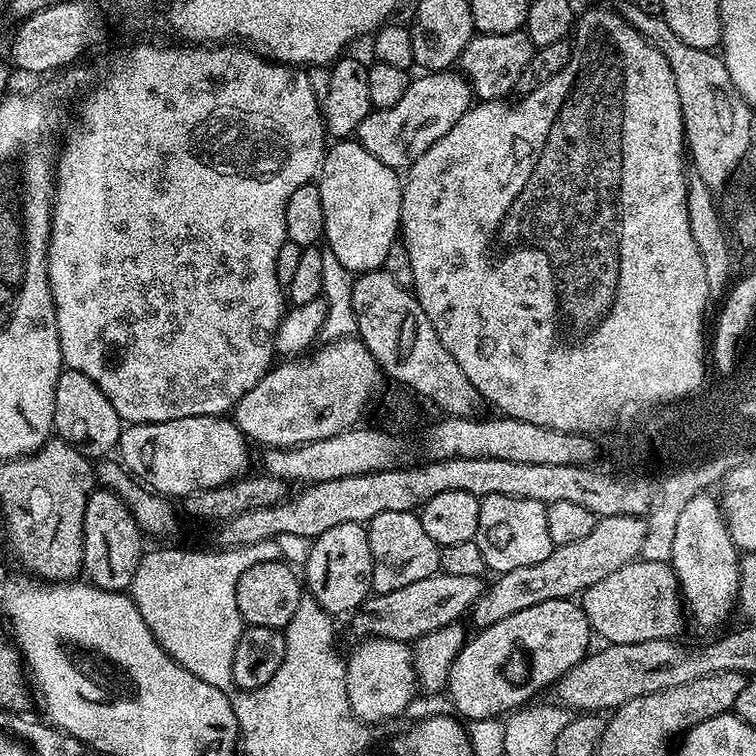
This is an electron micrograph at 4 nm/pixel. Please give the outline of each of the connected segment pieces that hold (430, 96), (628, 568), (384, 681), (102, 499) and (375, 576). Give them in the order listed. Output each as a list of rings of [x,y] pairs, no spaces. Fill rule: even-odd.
[[[445,70],[443,72],[425,71],[420,77],[409,79],[406,86],[406,94],[394,106],[385,108],[373,108],[366,118],[362,118],[362,126],[354,134],[354,138],[378,162],[386,162],[386,166],[397,170],[407,170],[412,163],[434,146],[462,114],[472,107],[474,97],[472,88],[467,79],[459,71]]]
[[[631,560],[622,570],[614,570],[614,574],[587,588],[582,607],[593,633],[608,644],[670,640],[679,637],[680,627],[686,624],[676,571],[671,563],[662,561]]]
[[[364,638],[346,660],[346,698],[357,720],[375,726],[379,720],[396,716],[418,692],[416,669],[412,667],[412,651],[398,640]]]
[[[97,487],[86,502],[82,534],[84,535],[82,572],[87,583],[107,592],[124,592],[131,589],[134,570],[138,570],[138,562],[142,555],[142,547],[140,548],[142,533],[124,499],[106,487]]]
[[[386,510],[382,514],[378,514],[375,518],[367,521],[368,541],[370,542],[370,558],[372,559],[372,592],[379,594],[389,592],[390,590],[402,590],[402,586],[410,586],[410,582],[418,582],[422,578],[430,578],[434,573],[440,571],[440,549],[441,545],[434,542],[434,538],[430,538],[430,534],[426,534],[426,530],[422,530],[422,522],[416,512],[403,512],[402,510]]]

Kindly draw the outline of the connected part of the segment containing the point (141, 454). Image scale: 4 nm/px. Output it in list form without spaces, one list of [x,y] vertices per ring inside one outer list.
[[[227,415],[191,416],[170,422],[127,425],[120,434],[118,460],[145,488],[169,498],[183,498],[198,490],[217,488],[245,475],[249,471],[248,448],[250,449],[250,441],[242,434],[235,419]]]

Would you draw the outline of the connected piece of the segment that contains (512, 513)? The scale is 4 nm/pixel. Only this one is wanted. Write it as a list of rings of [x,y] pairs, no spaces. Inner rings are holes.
[[[490,494],[479,497],[478,530],[476,531],[476,545],[482,550],[485,569],[489,573],[499,574],[518,570],[518,566],[534,566],[534,562],[542,562],[550,558],[554,547],[550,538],[550,530],[546,527],[546,506],[530,498],[514,498],[506,494]]]

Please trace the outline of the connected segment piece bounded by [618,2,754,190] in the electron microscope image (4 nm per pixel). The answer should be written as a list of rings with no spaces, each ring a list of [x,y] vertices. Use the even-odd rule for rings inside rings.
[[[634,2],[619,5],[619,14],[647,38],[653,46],[670,62],[674,74],[674,86],[678,86],[678,102],[684,123],[684,143],[690,164],[696,167],[695,179],[713,190],[722,189],[729,183],[731,171],[740,152],[751,138],[751,118],[753,109],[737,92],[730,82],[730,74],[724,65],[723,55],[707,48],[686,46],[670,26],[666,26],[663,16],[646,14]]]

